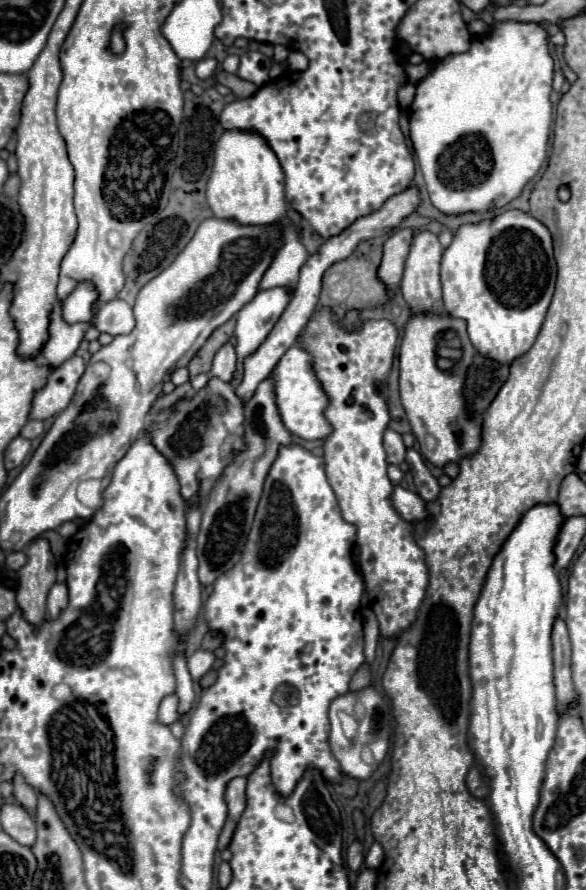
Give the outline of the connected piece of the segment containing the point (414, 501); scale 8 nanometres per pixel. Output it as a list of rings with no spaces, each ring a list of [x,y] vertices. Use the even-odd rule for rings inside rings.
[[[403,486],[393,488],[391,504],[397,510],[397,514],[407,522],[415,522],[415,520],[425,518],[425,500],[417,492],[411,492]]]

